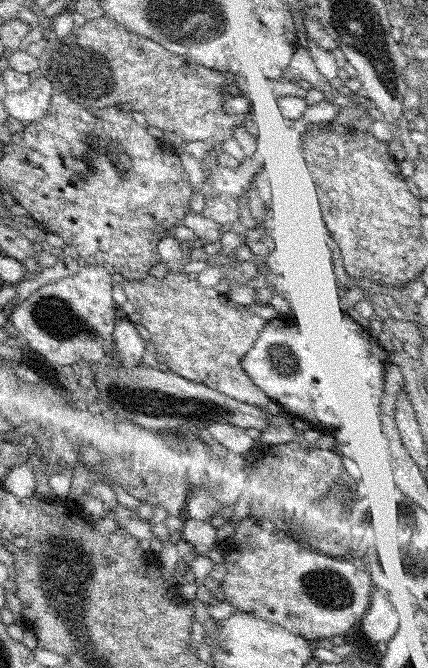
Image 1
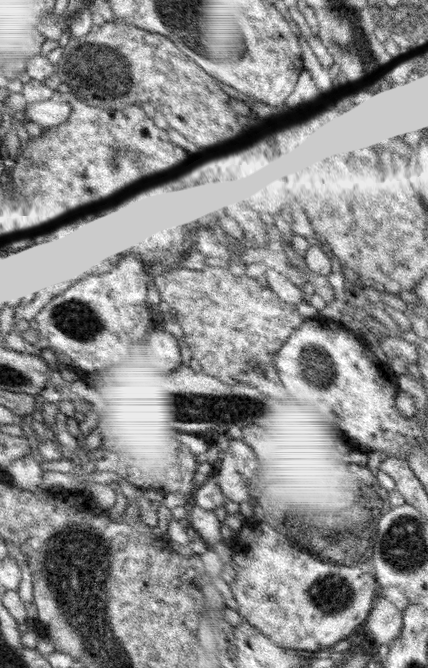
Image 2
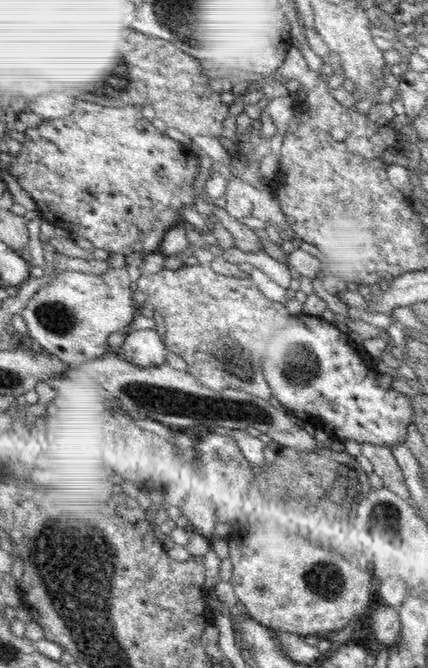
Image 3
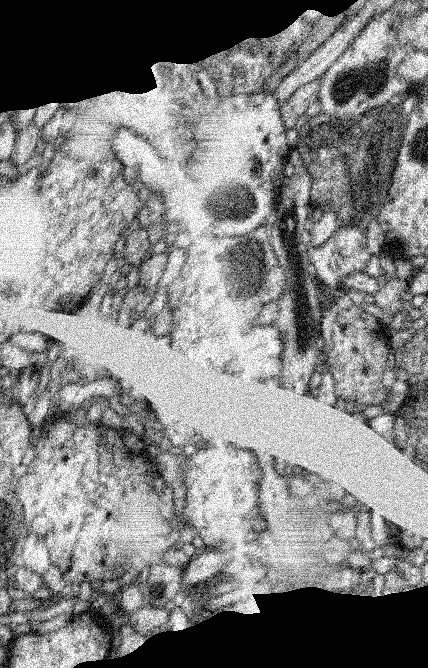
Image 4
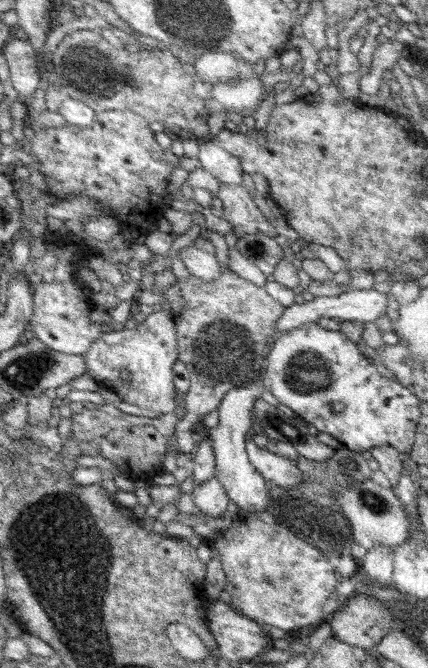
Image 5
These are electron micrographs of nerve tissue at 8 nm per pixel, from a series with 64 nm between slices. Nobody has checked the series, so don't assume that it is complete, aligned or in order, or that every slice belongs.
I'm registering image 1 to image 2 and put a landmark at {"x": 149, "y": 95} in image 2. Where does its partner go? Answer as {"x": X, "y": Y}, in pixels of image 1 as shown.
{"x": 130, "y": 98}

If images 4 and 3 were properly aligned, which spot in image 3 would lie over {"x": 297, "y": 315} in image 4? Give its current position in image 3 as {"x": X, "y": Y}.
{"x": 170, "y": 396}

